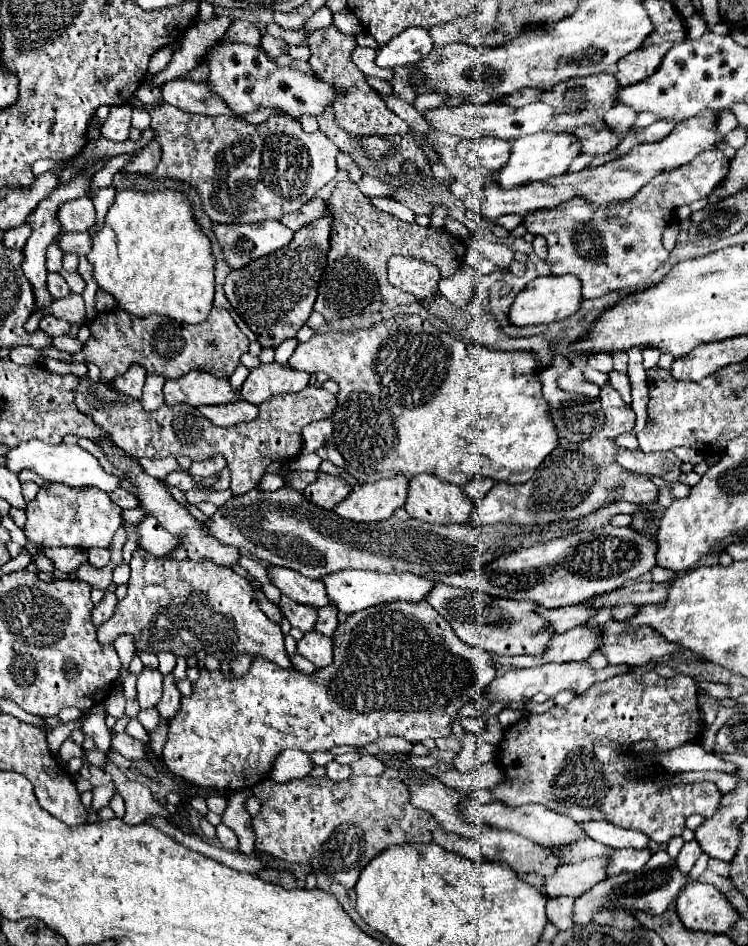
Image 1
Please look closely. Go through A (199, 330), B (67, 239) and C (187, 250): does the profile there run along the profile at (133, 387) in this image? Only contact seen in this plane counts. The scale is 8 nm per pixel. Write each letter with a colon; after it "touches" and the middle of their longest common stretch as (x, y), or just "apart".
A: touches (129, 368)
B: apart
C: apart

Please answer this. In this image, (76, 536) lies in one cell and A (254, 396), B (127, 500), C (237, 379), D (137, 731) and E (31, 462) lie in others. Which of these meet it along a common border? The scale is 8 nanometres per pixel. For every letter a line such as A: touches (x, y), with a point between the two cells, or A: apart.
A: apart
B: touches (114, 502)
C: apart
D: apart
E: touches (65, 484)

